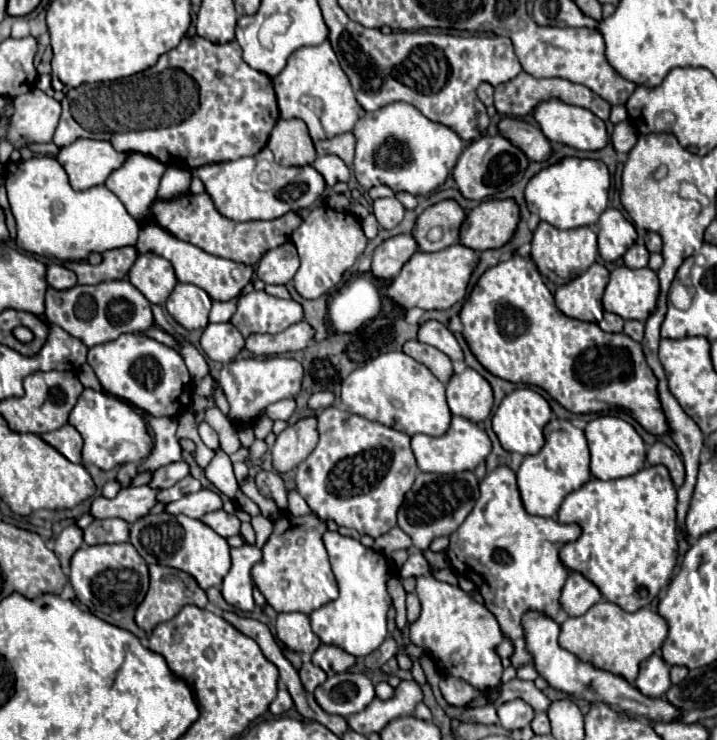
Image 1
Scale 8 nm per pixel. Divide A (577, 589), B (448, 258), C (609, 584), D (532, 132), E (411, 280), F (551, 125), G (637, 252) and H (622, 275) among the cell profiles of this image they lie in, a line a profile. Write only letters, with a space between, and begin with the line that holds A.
A
B E
C
D
F
G
H

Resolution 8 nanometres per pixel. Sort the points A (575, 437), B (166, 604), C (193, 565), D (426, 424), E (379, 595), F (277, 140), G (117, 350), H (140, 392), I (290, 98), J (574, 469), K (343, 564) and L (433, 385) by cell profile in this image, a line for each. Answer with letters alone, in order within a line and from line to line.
A J
B
C
D L
E K
F
G H
I

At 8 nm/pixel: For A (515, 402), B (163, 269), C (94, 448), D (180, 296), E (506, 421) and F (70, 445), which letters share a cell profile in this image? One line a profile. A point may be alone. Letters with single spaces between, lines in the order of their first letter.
A E
B
C
D
F

